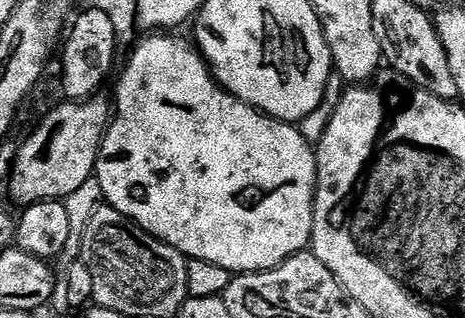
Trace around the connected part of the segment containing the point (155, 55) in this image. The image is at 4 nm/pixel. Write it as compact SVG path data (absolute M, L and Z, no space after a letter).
M150 35L136 51L131 55L130 61L126 65L126 71L122 75L122 79L118 85L118 105L116 101L116 112L113 114L110 128L106 130L106 136L102 140L102 153L98 157L98 167L96 170L96 185L102 188L102 193L106 196L105 204L111 209L120 211L120 215L127 217L129 221L141 227L145 233L151 233L156 239L160 239L166 245L170 245L176 251L180 251L188 259L196 261L207 261L208 263L216 263L220 267L224 267L232 275L241 275L244 273L263 273L265 269L275 269L278 265L283 265L288 258L295 257L297 253L303 252L311 244L314 236L314 195L318 192L318 158L315 150L312 148L311 142L302 138L301 132L293 124L285 121L276 121L271 117L261 115L254 110L251 105L246 105L239 101L237 97L227 93L221 85L214 79L214 74L209 65L206 64L205 57L202 56L199 46L193 40L185 41L184 38L178 37L182 35Z

